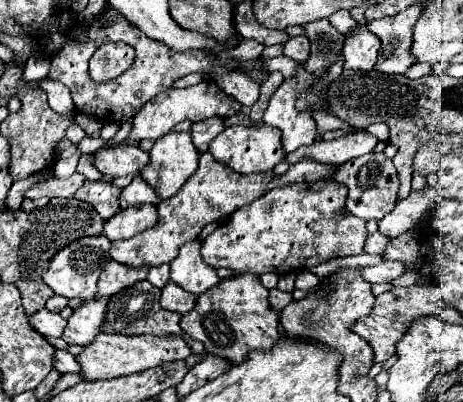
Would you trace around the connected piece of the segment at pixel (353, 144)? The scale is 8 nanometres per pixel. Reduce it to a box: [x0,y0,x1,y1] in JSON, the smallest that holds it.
[286,131,378,165]

